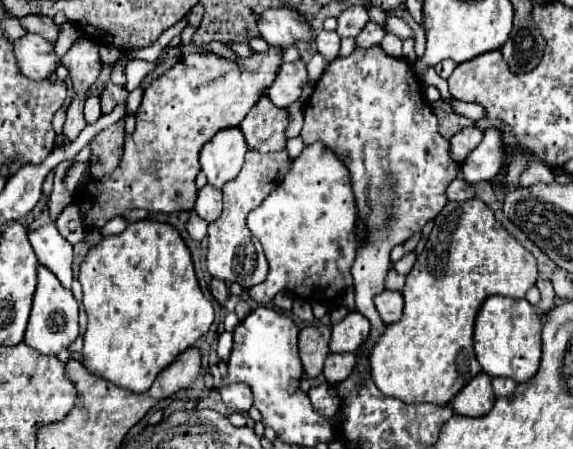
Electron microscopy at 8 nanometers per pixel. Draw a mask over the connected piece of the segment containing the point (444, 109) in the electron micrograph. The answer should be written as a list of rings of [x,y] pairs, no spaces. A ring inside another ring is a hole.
[[[439,99],[437,103],[433,103],[431,107],[433,107],[433,113],[439,119],[439,131],[441,131],[441,135],[445,139],[451,139],[455,133],[459,133],[465,127],[475,127],[475,123],[471,119],[453,113],[451,107],[443,99]]]

